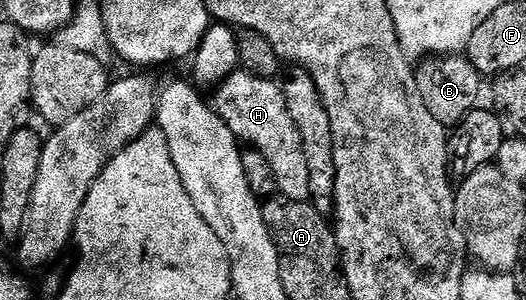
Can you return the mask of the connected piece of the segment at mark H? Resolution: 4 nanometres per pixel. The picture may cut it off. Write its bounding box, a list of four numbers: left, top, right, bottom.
[213,71,313,202]

